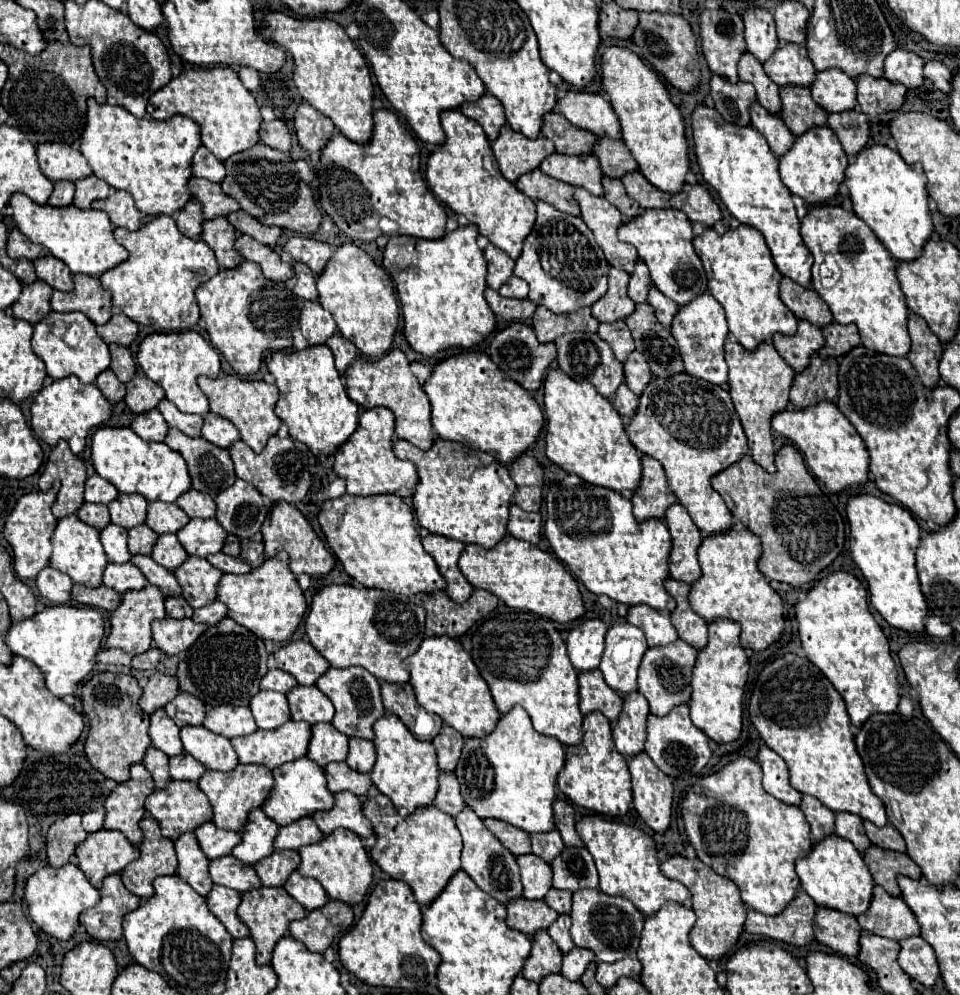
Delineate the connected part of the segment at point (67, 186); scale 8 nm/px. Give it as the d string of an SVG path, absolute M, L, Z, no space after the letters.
M56 181L54 183L54 193L48 201L48 205L52 207L66 207L72 205L74 201L74 183L70 181Z

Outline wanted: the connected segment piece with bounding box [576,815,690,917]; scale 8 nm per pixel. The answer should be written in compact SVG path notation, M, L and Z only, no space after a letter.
M600 815L582 817L576 823L576 829L586 849L594 857L594 863L600 875L600 889L604 893L630 899L638 907L638 911L642 911L646 917L654 915L666 901L684 905L686 899L690 899L690 891L682 883L662 875L656 843L642 829L604 819Z

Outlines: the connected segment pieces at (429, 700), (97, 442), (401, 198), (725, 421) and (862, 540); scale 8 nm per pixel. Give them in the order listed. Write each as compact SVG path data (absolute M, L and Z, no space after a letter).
M428 637L418 651L406 659L406 667L416 699L428 713L440 715L446 725L454 727L464 737L486 737L494 731L500 713L478 667L458 641L450 637Z
M100 427L92 435L92 463L94 469L100 477L110 481L120 493L140 493L148 501L164 501L164 503L174 503L182 493L186 493L192 485L186 463L180 453L172 451L166 443L150 443L138 437L132 429L126 427Z
M374 111L374 135L368 145L358 145L344 135L332 135L320 159L320 205L332 221L352 239L374 241L382 235L378 221L388 217L398 225L398 235L438 239L446 235L446 211L426 185L420 171L420 149L408 125L392 111Z
M688 373L668 379L652 377L648 389L640 397L638 413L626 425L626 433L640 453L662 463L680 505L688 509L702 533L714 535L732 529L732 513L710 485L714 475L748 455L748 441L726 389Z
M874 495L850 497L846 511L850 521L850 553L868 581L872 607L886 619L890 627L906 633L924 633L928 603L920 591L918 571L914 565L920 525L908 509L896 503L886 503Z

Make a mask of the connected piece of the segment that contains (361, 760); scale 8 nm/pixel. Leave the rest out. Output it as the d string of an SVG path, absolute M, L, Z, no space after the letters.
M350 739L350 753L346 757L348 767L360 773L370 773L376 761L376 749L372 741L366 739Z

